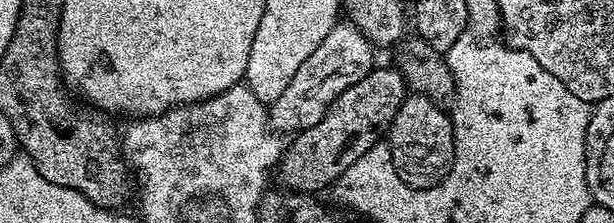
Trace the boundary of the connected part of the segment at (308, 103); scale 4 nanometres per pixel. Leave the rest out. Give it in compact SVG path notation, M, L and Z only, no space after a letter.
M337 22L322 38L322 46L298 66L298 71L294 73L294 78L290 78L290 86L278 94L278 98L270 105L270 123L277 133L295 134L314 126L314 122L322 122L326 110L336 101L338 94L354 82L366 78L366 74L372 71L374 61L372 61L374 46L358 30L347 22Z

